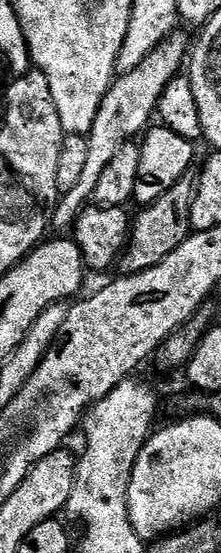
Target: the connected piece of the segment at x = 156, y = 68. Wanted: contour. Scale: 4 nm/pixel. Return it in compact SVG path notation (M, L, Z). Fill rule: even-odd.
M174 32L157 46L155 54L149 56L143 64L139 64L139 68L135 68L135 72L127 72L114 81L113 87L107 92L106 101L99 108L99 112L92 122L92 128L87 135L86 167L83 168L76 186L66 191L58 199L57 209L53 211L51 224L55 230L57 228L59 229L57 231L65 232L76 225L76 220L81 211L94 199L99 179L113 161L114 156L133 137L136 137L133 135L137 133L140 135L154 121L157 105L163 96L163 88L167 88L170 80L182 73L190 50L191 42L188 42L181 35L181 32Z

